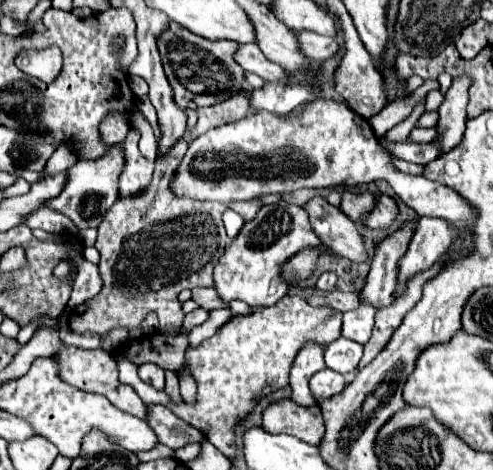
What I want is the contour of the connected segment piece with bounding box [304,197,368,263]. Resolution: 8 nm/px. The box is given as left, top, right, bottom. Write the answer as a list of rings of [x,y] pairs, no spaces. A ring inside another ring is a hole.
[[[322,197],[310,199],[304,209],[308,209],[314,233],[322,243],[336,255],[350,259],[352,263],[368,261],[364,239],[352,219],[348,219],[338,207],[332,207]]]

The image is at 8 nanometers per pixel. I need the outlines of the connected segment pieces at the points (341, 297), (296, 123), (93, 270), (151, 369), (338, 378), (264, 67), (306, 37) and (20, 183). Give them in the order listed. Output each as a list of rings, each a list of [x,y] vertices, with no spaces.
[[[330,291],[326,295],[310,295],[306,297],[306,301],[314,307],[332,307],[340,313],[346,313],[350,309],[356,309],[358,307],[358,299],[356,299],[356,293],[342,293],[342,291]]]
[[[314,101],[294,117],[254,111],[240,121],[210,129],[194,139],[174,179],[174,193],[198,201],[248,201],[270,193],[290,193],[302,187],[358,185],[384,179],[396,195],[422,217],[440,217],[464,229],[476,221],[472,205],[442,183],[400,173],[380,147],[370,123],[338,101]]]
[[[82,261],[82,265],[78,265],[78,275],[74,281],[74,289],[72,289],[72,297],[68,307],[74,309],[80,303],[92,299],[94,295],[98,295],[102,289],[102,279],[98,273],[98,267],[92,265],[90,261]]]
[[[142,365],[138,369],[138,377],[144,381],[144,383],[150,383],[154,385],[156,389],[164,389],[164,371],[158,369],[156,365]]]
[[[322,369],[310,379],[310,389],[318,401],[324,401],[332,395],[342,393],[346,387],[346,379],[340,373],[334,373],[332,369]]]
[[[256,43],[240,45],[238,51],[234,53],[234,61],[238,61],[238,65],[242,65],[244,71],[260,75],[264,81],[276,81],[276,79],[286,81],[286,79],[290,79],[288,73],[282,73],[282,69],[278,69],[278,65],[274,65],[272,61],[268,61],[264,57],[264,53],[258,49]]]
[[[312,31],[296,33],[296,37],[298,37],[306,57],[310,57],[314,61],[326,61],[326,59],[334,57],[340,49],[340,45],[334,37],[324,37],[324,35],[318,35],[318,33],[312,33]]]
[[[17,178],[16,183],[5,190],[4,198],[9,198],[17,195],[28,193],[31,185],[22,178]]]

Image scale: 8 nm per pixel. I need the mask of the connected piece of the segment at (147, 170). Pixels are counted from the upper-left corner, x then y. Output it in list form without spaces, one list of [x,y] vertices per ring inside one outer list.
[[[130,129],[128,137],[124,139],[126,165],[124,165],[124,173],[120,175],[120,197],[136,195],[140,189],[144,189],[150,183],[154,173],[154,161],[148,161],[138,151],[138,139],[140,133],[136,129]]]

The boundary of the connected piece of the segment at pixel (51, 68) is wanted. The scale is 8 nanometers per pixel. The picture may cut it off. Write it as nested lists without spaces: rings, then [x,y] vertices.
[[[54,45],[46,47],[46,49],[40,49],[40,51],[28,49],[28,51],[20,51],[18,53],[18,61],[16,63],[18,63],[18,69],[26,69],[28,75],[32,75],[36,79],[42,79],[44,83],[54,83],[58,79],[60,71],[62,71],[62,53]]]

